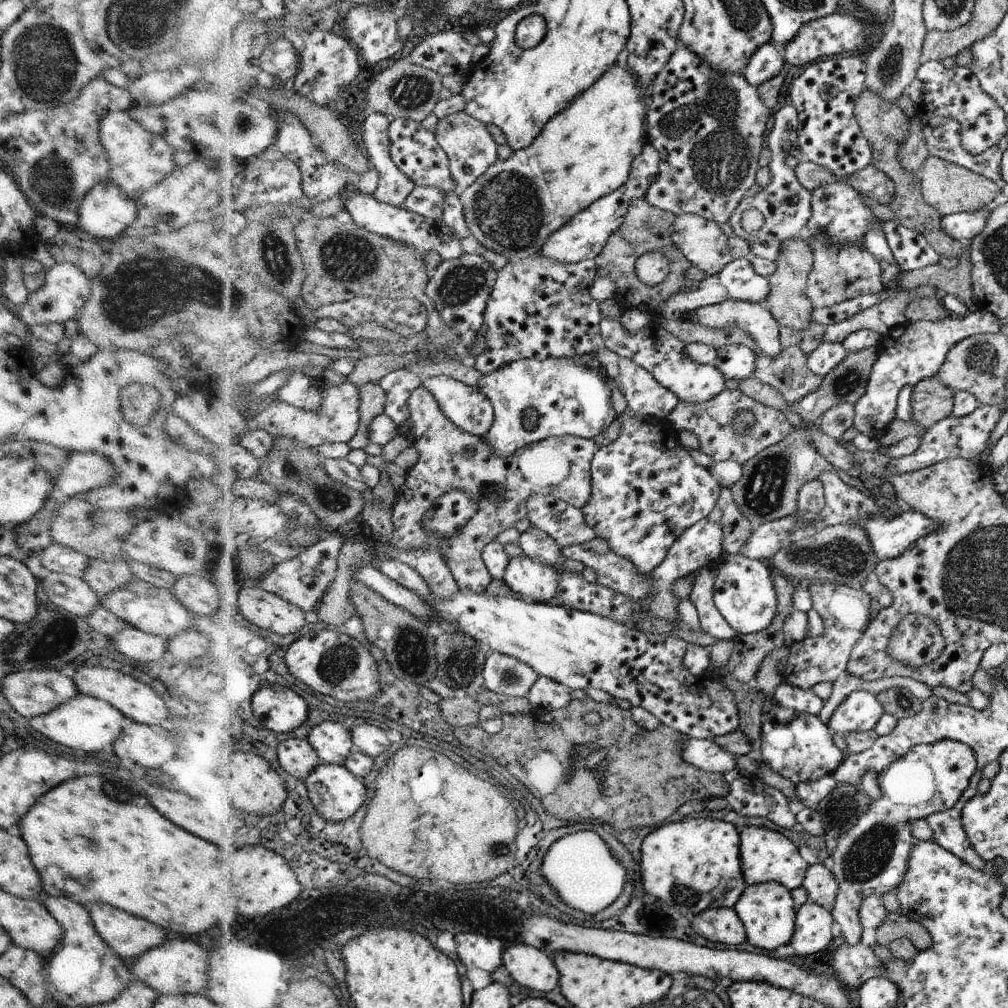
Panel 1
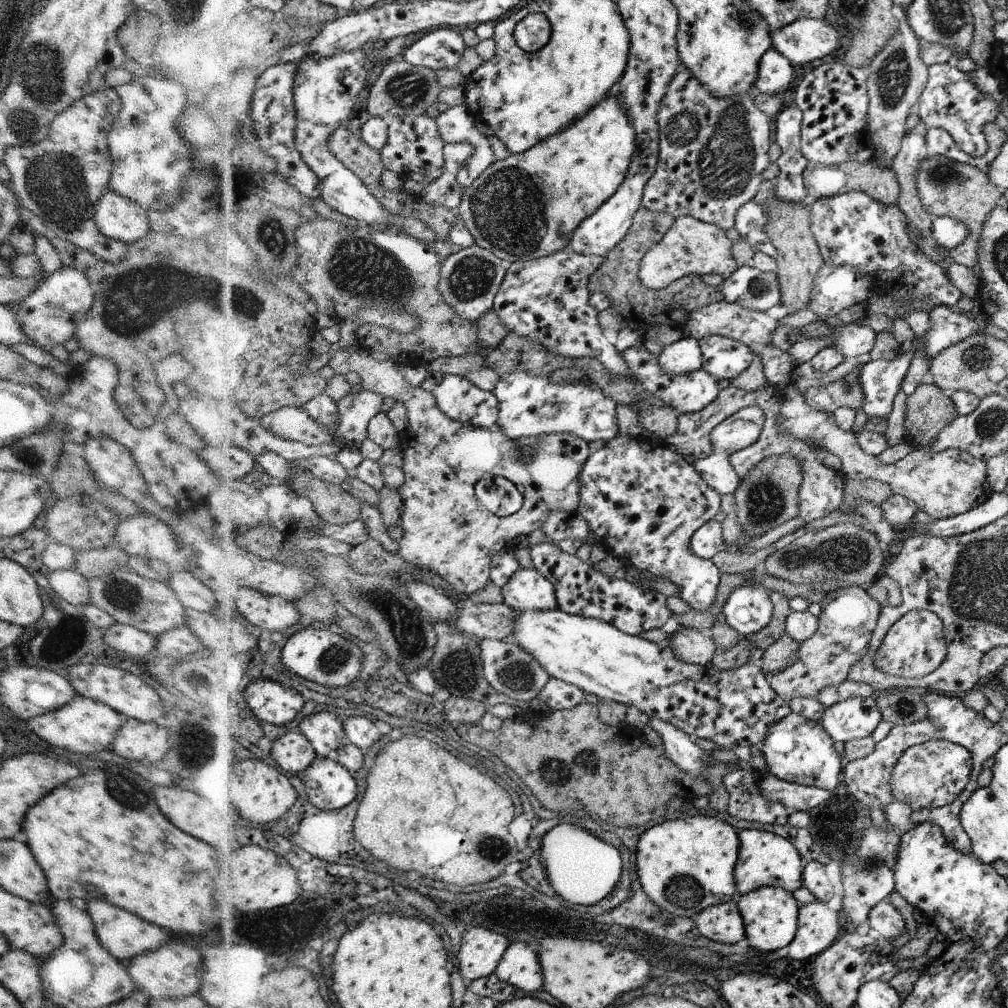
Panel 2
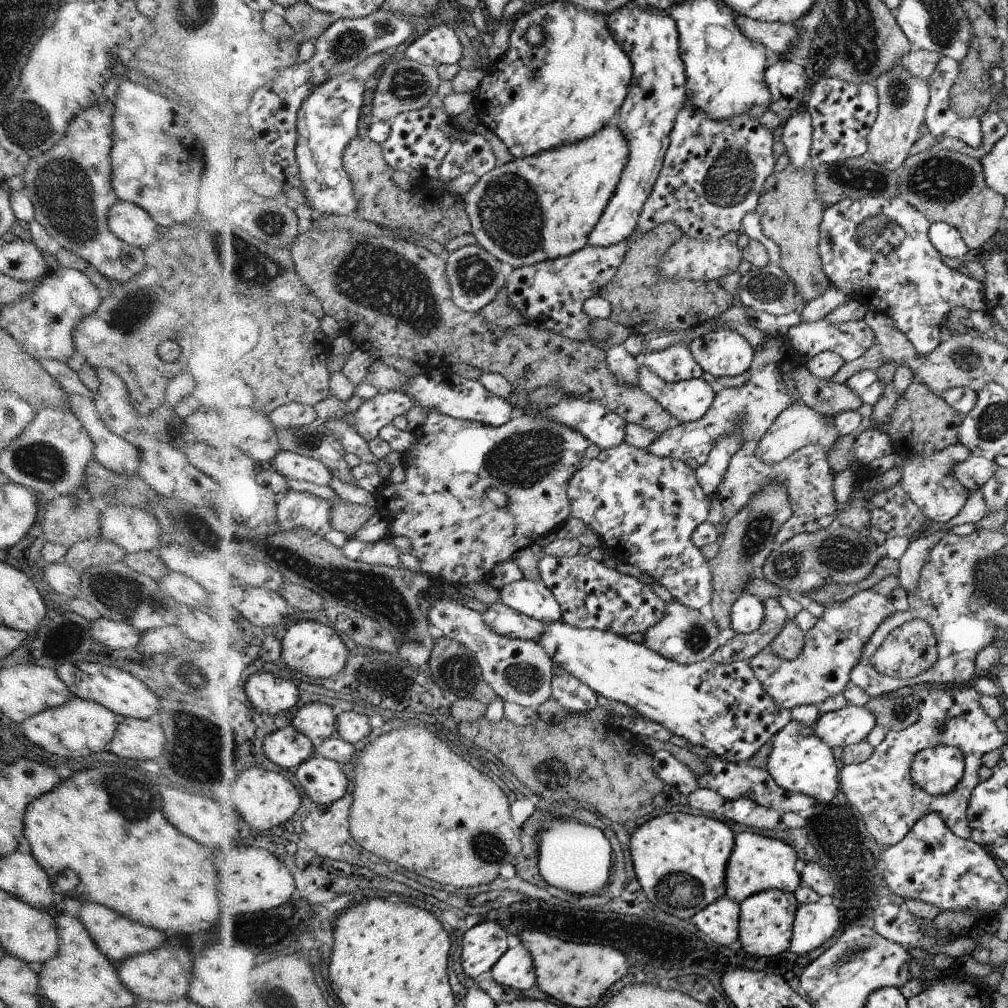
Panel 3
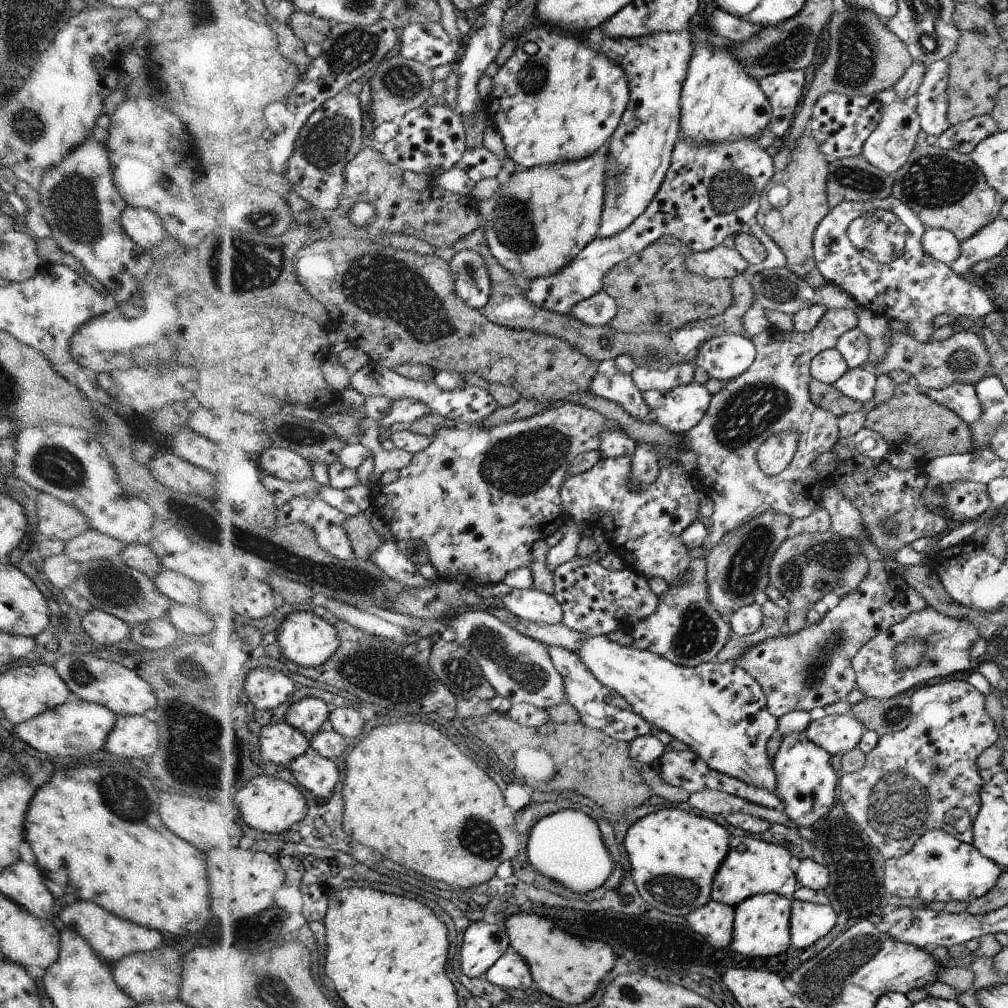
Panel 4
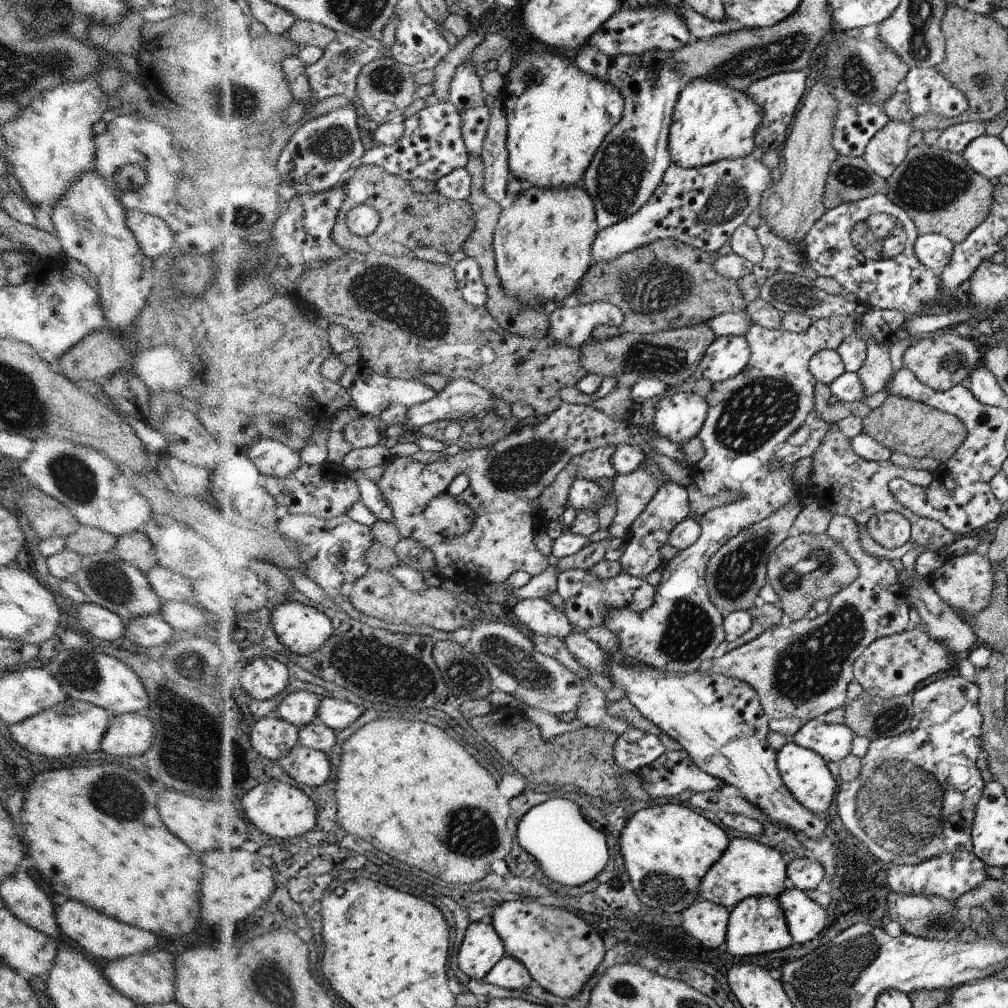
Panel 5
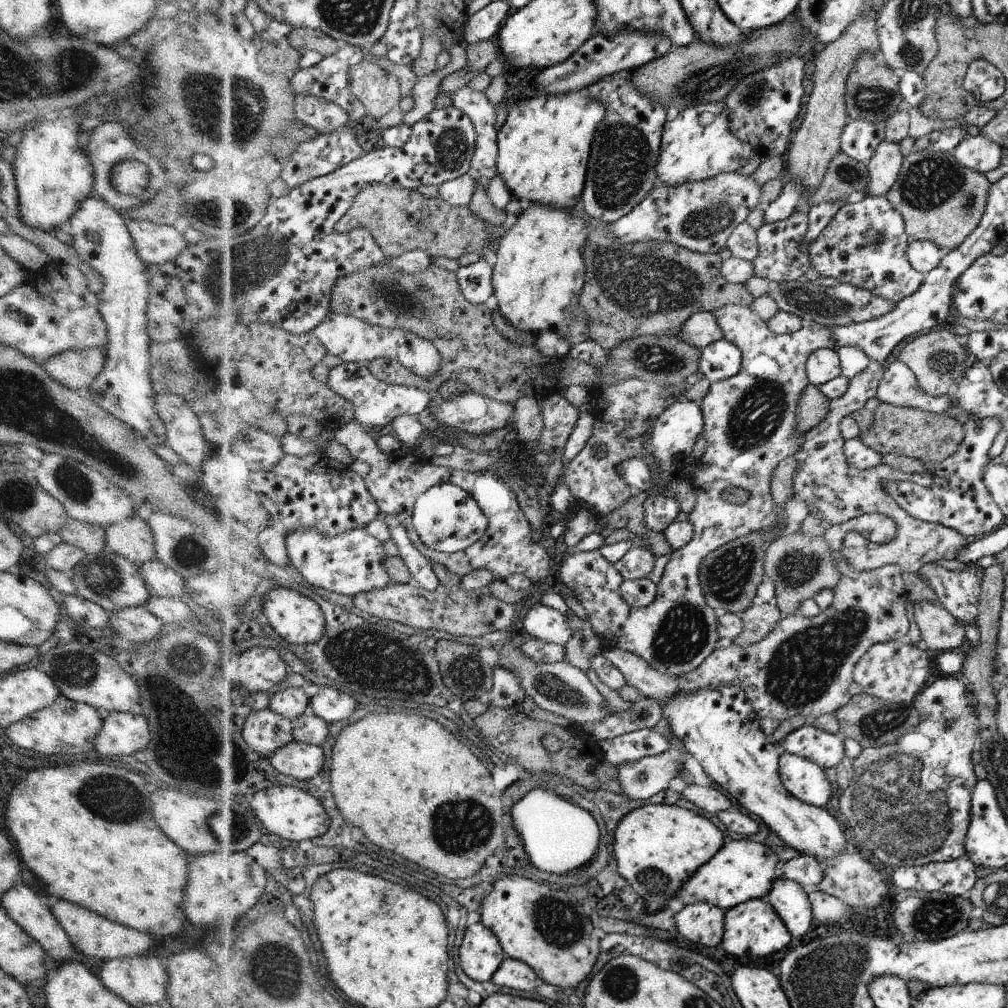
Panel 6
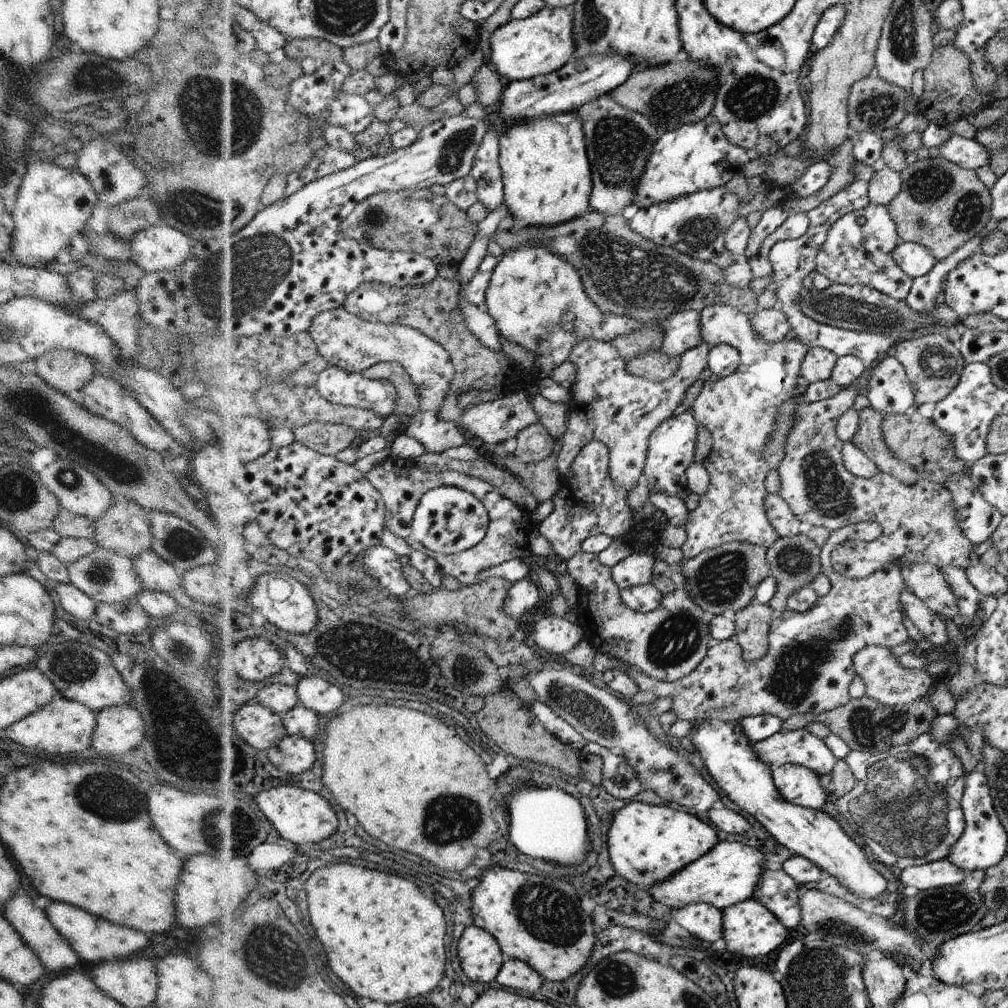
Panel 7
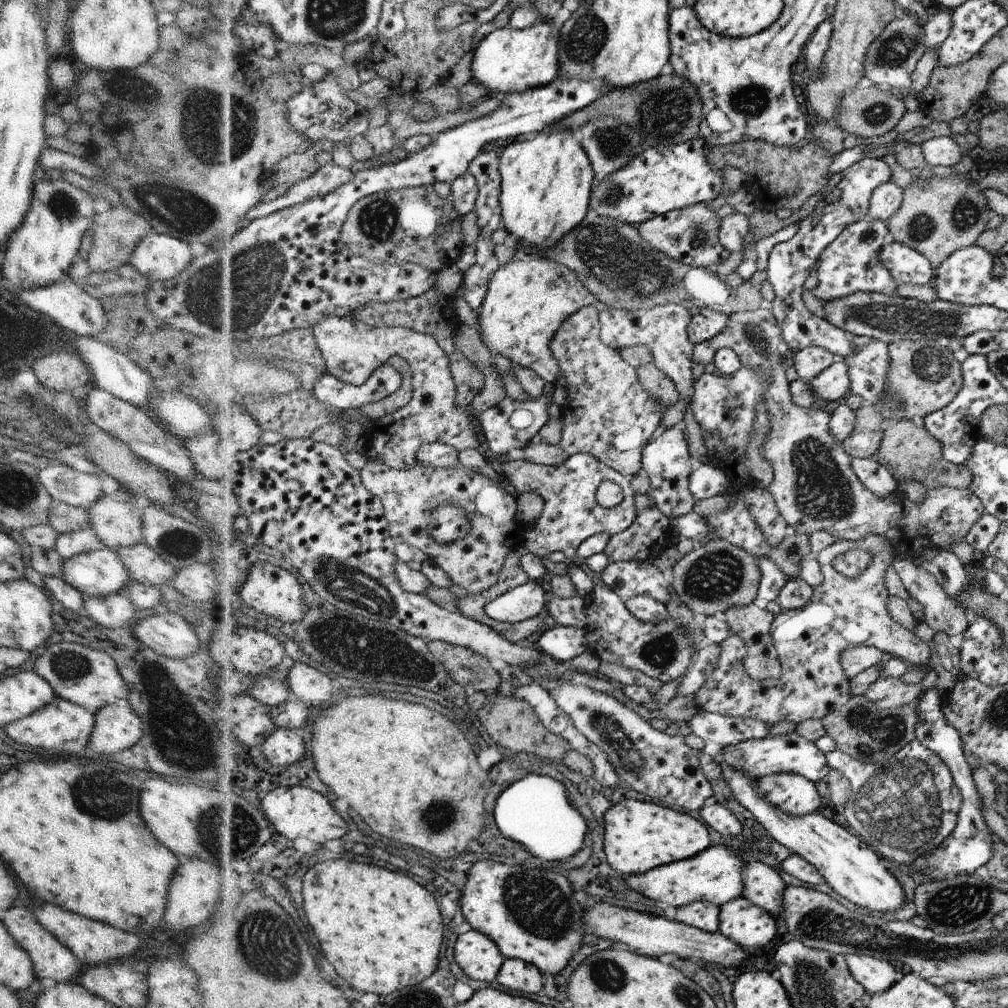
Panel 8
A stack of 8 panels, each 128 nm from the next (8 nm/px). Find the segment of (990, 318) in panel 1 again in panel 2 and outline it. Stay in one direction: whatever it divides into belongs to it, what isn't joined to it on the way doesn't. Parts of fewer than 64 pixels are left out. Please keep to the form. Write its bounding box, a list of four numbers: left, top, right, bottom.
[861,306,986,418]

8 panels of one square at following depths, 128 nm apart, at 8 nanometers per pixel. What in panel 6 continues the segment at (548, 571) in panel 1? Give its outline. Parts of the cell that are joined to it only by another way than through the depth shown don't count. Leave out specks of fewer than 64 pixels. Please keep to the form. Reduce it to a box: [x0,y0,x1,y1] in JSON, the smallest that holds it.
[517,603,574,646]

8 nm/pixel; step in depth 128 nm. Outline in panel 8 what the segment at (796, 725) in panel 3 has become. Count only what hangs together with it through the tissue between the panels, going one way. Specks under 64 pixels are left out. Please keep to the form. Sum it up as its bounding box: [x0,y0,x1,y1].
[758,773,822,816]

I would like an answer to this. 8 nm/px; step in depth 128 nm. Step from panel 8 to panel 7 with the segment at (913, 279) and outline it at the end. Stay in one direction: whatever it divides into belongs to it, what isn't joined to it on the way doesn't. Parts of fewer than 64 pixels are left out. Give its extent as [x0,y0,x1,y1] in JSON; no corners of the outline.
[893,241,937,279]

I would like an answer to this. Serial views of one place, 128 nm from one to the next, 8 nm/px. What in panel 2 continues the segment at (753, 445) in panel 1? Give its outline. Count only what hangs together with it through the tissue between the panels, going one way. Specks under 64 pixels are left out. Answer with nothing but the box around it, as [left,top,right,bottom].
[664,382,845,522]

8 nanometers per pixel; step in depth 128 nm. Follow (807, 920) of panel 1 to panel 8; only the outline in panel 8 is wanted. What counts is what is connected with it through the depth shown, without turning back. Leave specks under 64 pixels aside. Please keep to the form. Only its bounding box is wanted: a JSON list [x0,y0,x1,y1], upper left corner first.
[742,862,787,916]

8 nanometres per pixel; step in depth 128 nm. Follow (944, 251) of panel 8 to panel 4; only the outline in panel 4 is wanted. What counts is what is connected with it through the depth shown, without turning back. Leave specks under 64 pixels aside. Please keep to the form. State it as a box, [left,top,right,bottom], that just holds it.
[826,144,1002,241]

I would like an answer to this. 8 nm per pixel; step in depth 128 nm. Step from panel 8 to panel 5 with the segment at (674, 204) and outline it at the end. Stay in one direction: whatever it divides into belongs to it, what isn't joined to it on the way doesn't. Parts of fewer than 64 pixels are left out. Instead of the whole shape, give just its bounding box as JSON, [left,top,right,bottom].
[669,78,762,170]

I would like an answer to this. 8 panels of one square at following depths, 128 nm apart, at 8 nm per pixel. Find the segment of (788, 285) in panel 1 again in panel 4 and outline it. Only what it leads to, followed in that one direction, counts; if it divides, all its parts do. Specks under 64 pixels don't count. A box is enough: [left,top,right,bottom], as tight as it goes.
[756,130,829,291]

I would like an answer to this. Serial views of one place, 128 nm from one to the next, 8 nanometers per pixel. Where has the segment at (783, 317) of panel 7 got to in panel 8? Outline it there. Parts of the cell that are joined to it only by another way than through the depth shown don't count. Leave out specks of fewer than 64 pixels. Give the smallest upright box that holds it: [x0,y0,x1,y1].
[693,304,986,558]

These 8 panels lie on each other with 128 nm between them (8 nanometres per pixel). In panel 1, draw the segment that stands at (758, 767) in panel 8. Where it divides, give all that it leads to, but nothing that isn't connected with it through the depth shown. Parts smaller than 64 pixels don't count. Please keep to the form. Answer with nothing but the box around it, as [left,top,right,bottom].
[829,691,884,733]

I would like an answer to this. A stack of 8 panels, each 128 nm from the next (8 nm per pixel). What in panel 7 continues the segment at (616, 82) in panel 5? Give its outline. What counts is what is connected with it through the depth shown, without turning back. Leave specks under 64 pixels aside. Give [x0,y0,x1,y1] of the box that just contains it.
[577,93,657,215]

